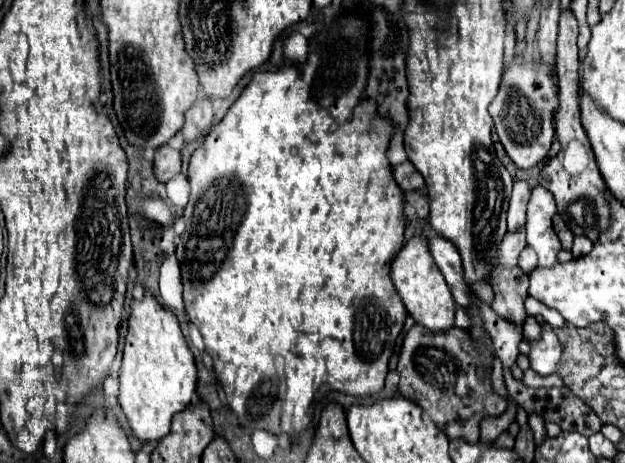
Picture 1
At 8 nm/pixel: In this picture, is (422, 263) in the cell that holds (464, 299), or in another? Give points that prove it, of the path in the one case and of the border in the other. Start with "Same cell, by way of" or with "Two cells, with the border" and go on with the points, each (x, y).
Two cells, with the border (426, 237), (430, 255), (432, 255), (444, 279), (448, 282), (458, 306)

